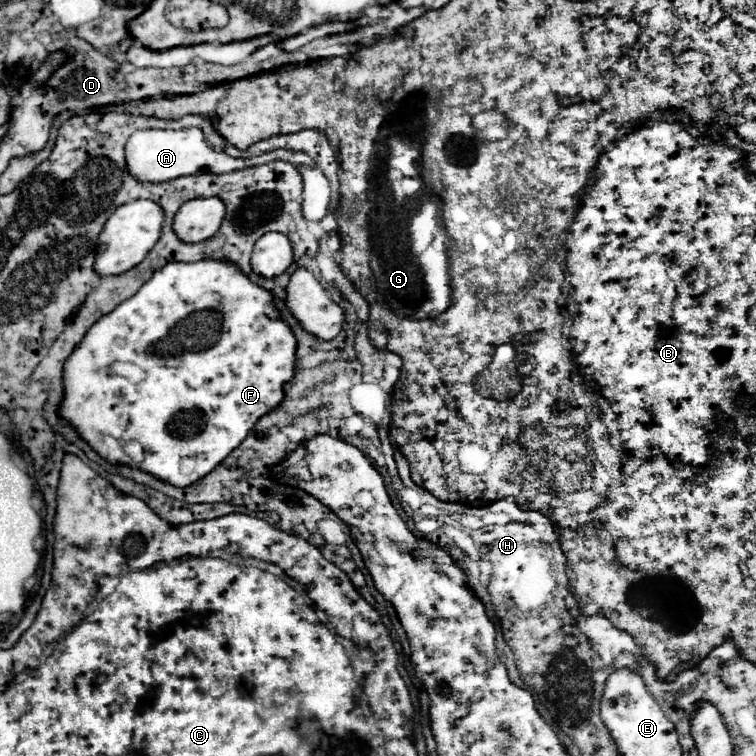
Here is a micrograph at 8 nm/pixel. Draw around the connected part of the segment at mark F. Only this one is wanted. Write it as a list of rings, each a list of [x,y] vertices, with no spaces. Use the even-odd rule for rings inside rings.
[[[214,259],[198,261],[198,263],[168,263],[162,269],[154,271],[152,279],[146,281],[136,295],[122,301],[114,311],[98,319],[86,331],[82,341],[74,347],[62,369],[64,393],[58,405],[58,415],[60,419],[68,421],[76,429],[76,433],[108,463],[128,465],[132,469],[146,471],[148,475],[154,475],[160,481],[184,489],[196,483],[198,479],[202,479],[204,475],[208,475],[232,449],[236,449],[246,439],[246,435],[262,415],[266,415],[268,411],[280,405],[284,397],[282,385],[294,377],[294,353],[296,353],[294,333],[278,317],[278,309],[272,303],[272,295],[266,289],[254,285],[250,279],[246,279],[236,265],[214,261]],[[122,441],[136,441],[141,445],[141,455],[133,455],[133,459],[136,456],[142,457],[138,460],[139,463],[133,462],[136,460],[126,455]]]

